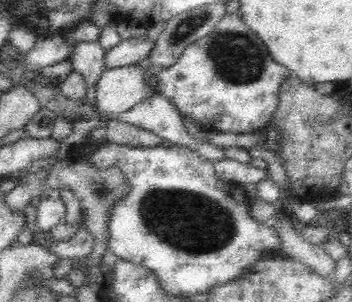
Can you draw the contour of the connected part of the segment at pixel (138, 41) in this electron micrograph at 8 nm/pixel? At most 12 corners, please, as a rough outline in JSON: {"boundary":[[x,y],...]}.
{"boundary":[[130,37],[105,55],[107,68],[125,67],[151,55],[155,41]]}

